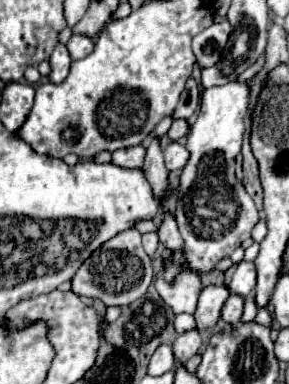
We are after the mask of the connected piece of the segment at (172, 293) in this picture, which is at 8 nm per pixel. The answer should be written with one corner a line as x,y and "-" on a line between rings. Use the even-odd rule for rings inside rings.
196,271
180,273
172,285
168,285
162,279
162,273
158,273
158,279
156,279
156,291
166,301
166,305
170,305
174,315
194,313
200,289
202,289
200,275

